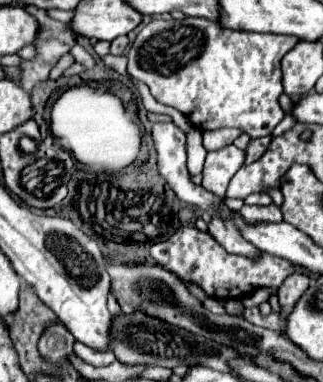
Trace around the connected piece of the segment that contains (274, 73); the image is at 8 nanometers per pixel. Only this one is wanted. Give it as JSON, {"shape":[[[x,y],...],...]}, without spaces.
{"shape":[[[184,18],[184,20],[154,20],[144,26],[128,50],[128,72],[132,78],[144,82],[152,96],[166,106],[180,110],[194,128],[218,130],[240,128],[252,138],[272,134],[274,126],[284,118],[284,110],[278,104],[282,90],[280,60],[290,52],[300,38],[282,34],[254,34],[224,30],[214,20]]]}

